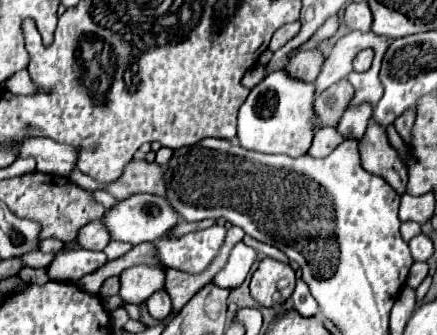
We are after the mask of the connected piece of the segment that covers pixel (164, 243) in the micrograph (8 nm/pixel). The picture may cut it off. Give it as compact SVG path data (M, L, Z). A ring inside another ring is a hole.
M215 224L205 230L189 232L181 238L159 238L155 242L159 258L165 266L199 274L207 270L225 242L225 228Z

